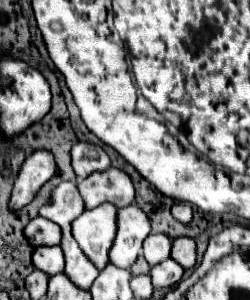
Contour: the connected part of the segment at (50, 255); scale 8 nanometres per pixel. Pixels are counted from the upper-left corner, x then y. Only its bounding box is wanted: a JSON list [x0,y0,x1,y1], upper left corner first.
[32,247,64,277]

